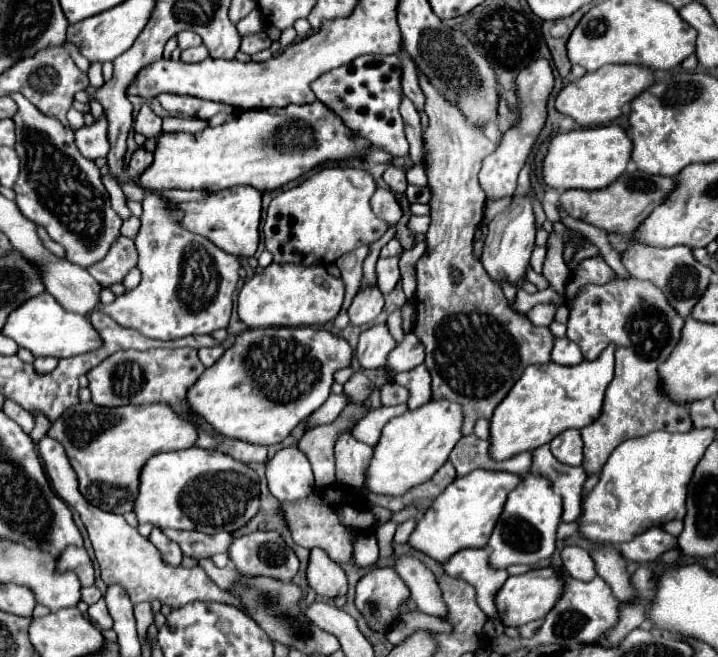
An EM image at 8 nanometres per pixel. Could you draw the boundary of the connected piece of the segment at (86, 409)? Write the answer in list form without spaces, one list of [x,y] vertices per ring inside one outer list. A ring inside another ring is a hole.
[[[81,402],[51,424],[47,436],[63,444],[69,462],[77,472],[79,490],[89,502],[105,512],[129,514],[139,494],[139,474],[145,462],[159,452],[191,448],[197,440],[197,426],[183,420],[165,402],[119,408],[99,408],[91,402]]]

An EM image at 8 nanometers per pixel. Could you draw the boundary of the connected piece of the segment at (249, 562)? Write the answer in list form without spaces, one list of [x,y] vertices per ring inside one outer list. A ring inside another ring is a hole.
[[[257,530],[251,534],[245,534],[237,540],[233,540],[231,548],[229,548],[229,556],[233,566],[249,576],[271,576],[283,582],[289,582],[297,570],[299,570],[299,558],[295,556],[295,552],[283,542],[283,538],[273,532],[273,530]]]

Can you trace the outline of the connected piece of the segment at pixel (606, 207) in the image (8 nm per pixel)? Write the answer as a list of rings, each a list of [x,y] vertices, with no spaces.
[[[637,170],[633,174],[619,176],[619,180],[615,180],[607,188],[601,188],[599,192],[567,190],[561,194],[559,202],[573,218],[589,222],[611,234],[627,236],[627,234],[633,234],[641,226],[641,222],[651,214],[653,208],[657,208],[659,204],[663,204],[669,198],[669,194],[675,190],[675,184],[677,184],[675,178],[651,176],[651,174]]]

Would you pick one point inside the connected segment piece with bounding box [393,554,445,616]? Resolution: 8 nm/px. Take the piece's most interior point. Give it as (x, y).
(425, 593)

